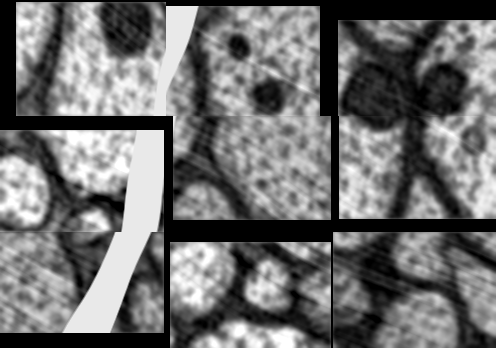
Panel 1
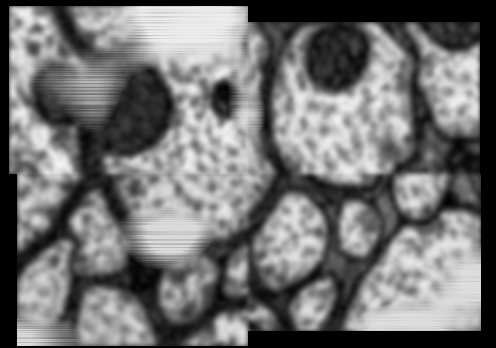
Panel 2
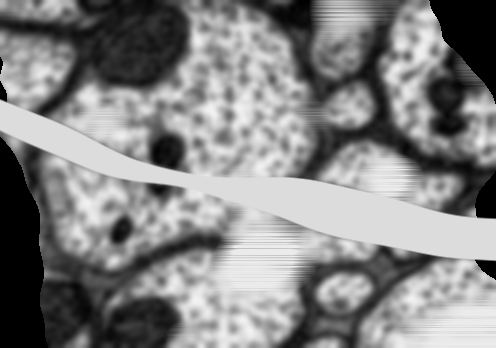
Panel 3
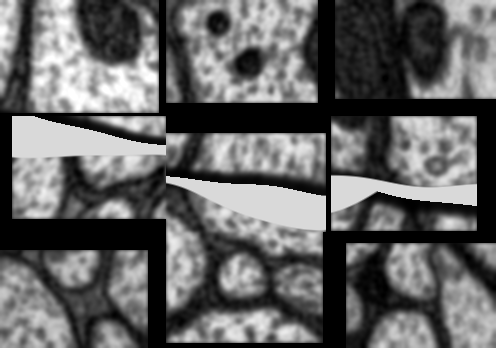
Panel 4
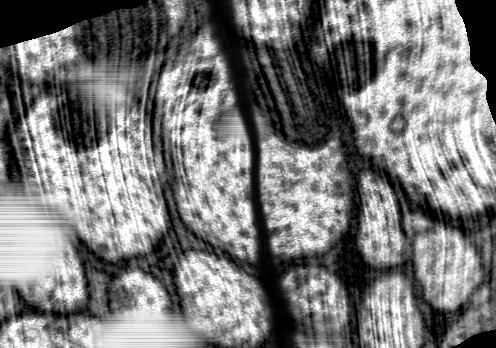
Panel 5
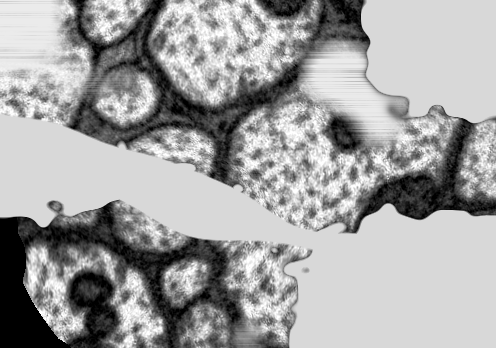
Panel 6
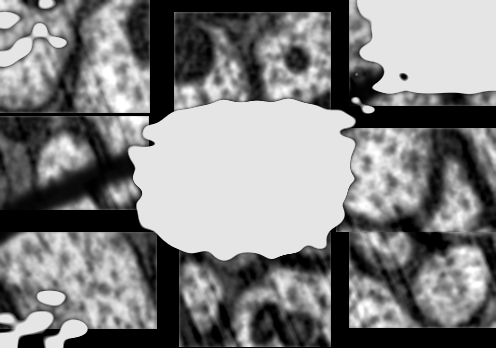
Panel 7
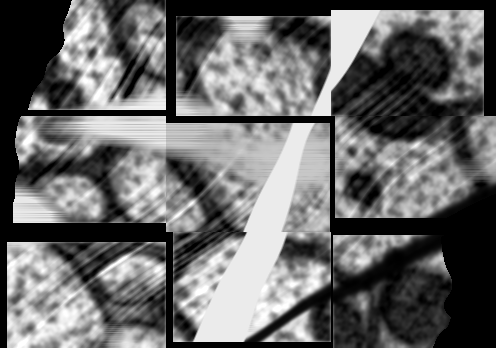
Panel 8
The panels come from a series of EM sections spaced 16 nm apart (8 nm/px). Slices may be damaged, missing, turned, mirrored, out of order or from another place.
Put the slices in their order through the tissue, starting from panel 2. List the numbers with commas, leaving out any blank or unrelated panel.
2, 6, 8, 7, 1, 5, 4, 3

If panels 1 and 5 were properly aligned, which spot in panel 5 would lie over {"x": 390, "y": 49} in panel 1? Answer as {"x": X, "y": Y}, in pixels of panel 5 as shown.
{"x": 279, "y": 46}

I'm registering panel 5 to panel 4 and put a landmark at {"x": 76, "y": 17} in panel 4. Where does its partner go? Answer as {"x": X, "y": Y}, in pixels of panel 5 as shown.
{"x": 56, "y": 131}

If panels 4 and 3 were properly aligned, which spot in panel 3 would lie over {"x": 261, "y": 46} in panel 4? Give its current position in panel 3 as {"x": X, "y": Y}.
{"x": 147, "y": 139}

